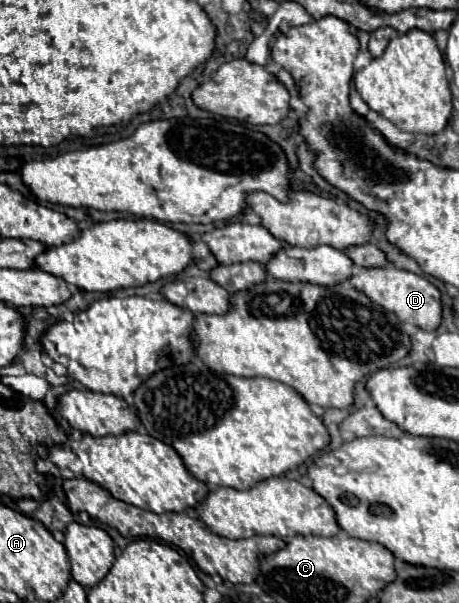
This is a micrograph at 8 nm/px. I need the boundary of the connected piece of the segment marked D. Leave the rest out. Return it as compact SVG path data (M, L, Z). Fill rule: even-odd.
M387 265L387 267L355 267L353 275L351 275L351 285L357 291L363 291L373 303L381 305L383 309L395 313L401 321L417 325L421 329L427 331L435 331L441 323L441 295L439 289L435 285L431 285L427 279L397 269L395 265Z

